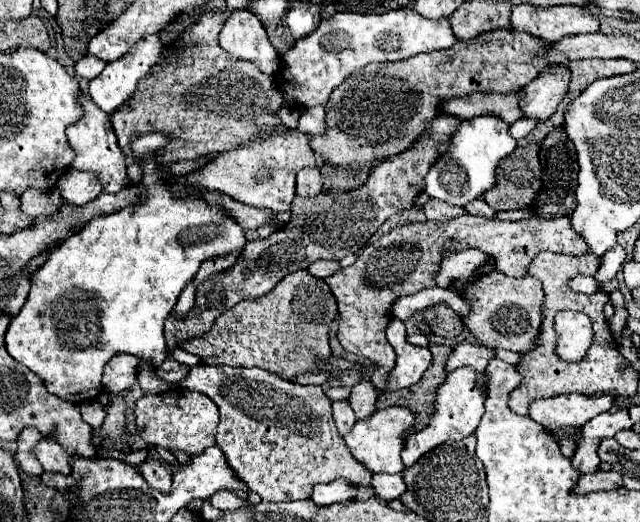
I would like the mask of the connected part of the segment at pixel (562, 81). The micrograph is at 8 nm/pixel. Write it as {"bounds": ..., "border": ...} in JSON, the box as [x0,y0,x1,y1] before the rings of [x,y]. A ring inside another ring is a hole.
{"bounds":[521,64,571,122],"border":[[[563,64],[549,66],[543,70],[529,86],[525,86],[525,98],[521,100],[521,110],[529,118],[539,118],[541,122],[549,120],[557,110],[557,104],[567,94],[571,80],[571,70]]]}

